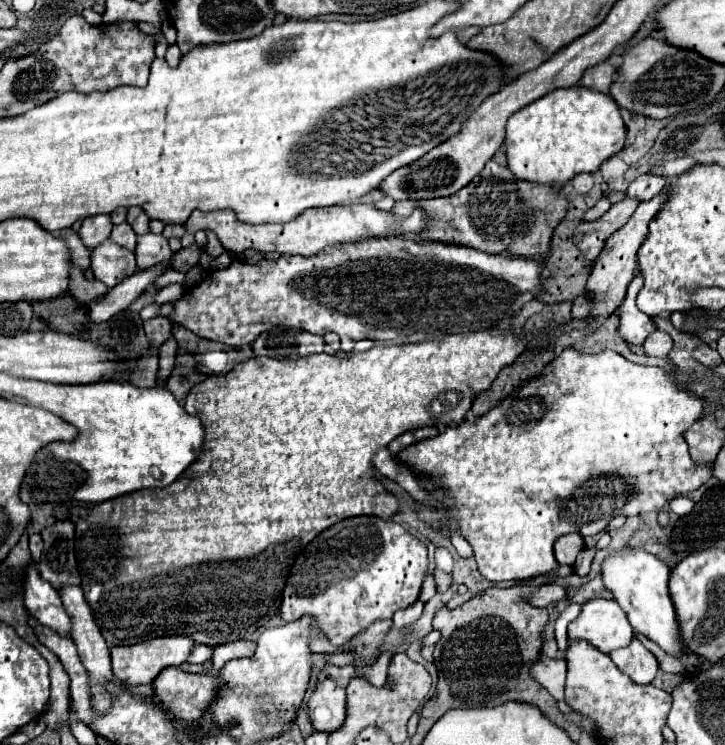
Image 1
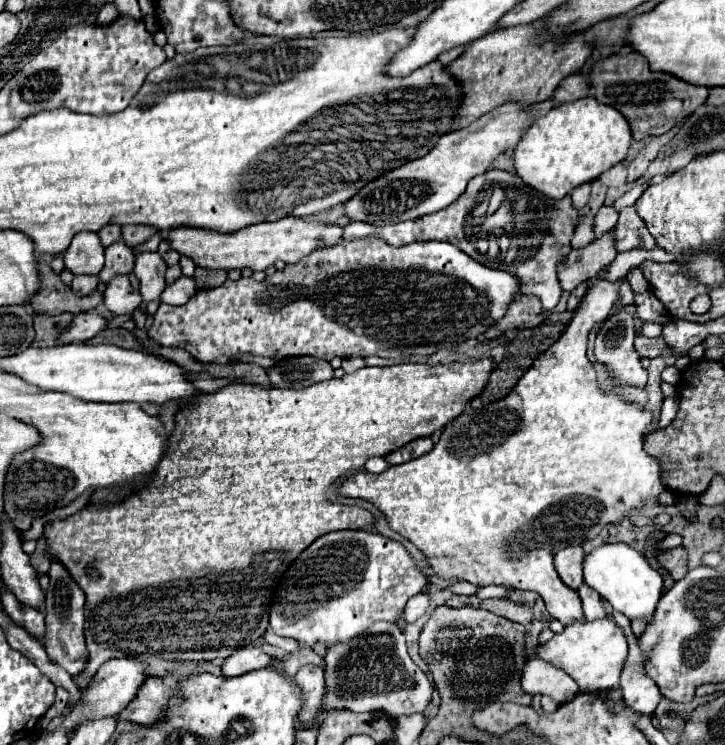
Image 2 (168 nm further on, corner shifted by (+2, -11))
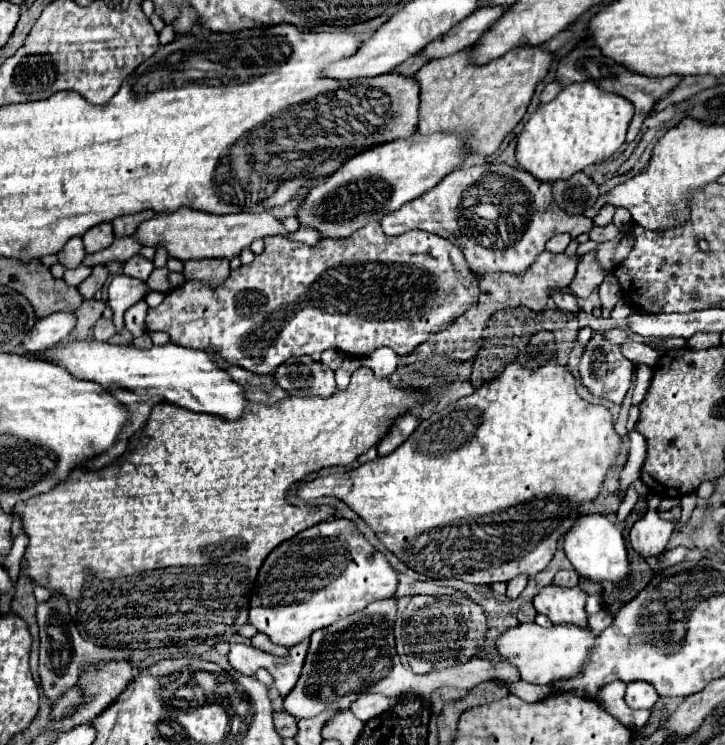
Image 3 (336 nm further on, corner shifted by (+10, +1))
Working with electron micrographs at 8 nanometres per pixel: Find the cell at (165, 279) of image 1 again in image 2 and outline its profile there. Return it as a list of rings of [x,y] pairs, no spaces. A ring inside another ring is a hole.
[[[144,252],[136,256],[134,274],[140,282],[140,294],[142,294],[140,308],[143,312],[146,312],[148,302],[158,300],[162,290],[166,288],[164,272],[166,272],[166,262],[158,252]]]

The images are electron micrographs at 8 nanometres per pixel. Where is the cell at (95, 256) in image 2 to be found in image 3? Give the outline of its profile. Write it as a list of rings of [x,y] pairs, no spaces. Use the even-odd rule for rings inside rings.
[[[72,238],[60,252],[58,252],[58,260],[62,266],[66,268],[76,268],[82,264],[86,256],[86,250],[84,250],[84,244],[82,244],[82,238]]]

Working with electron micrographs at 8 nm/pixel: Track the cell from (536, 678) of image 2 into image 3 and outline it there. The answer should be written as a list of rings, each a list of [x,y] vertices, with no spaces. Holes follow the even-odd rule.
[[[394,596],[386,600],[376,600],[364,610],[348,616],[346,620],[338,620],[328,628],[316,630],[310,638],[312,642],[302,668],[302,676],[294,686],[294,692],[284,698],[284,710],[290,712],[294,718],[312,718],[330,708],[348,710],[360,694],[368,692],[380,692],[396,700],[402,700],[402,696],[406,694],[426,700],[432,692],[444,686],[470,690],[484,680],[520,680],[516,666],[510,668],[510,662],[488,658],[472,658],[462,666],[434,670],[430,674],[414,674],[412,670],[406,670],[400,662],[400,656],[396,654],[394,644],[396,606],[398,600]]]

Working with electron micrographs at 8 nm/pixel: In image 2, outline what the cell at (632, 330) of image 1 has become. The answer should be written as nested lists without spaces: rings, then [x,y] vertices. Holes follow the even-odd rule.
[[[628,312],[612,314],[596,336],[594,356],[614,378],[614,386],[646,386],[646,370],[634,350],[634,318]]]

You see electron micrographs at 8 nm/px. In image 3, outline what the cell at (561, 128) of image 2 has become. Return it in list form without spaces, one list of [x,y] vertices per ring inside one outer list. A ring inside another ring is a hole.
[[[590,82],[566,86],[552,102],[540,104],[524,124],[516,142],[516,160],[520,168],[540,182],[566,180],[590,164],[610,158],[626,140],[634,106],[620,96],[602,92]]]

